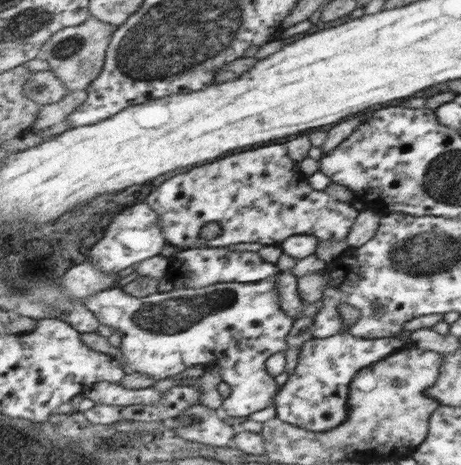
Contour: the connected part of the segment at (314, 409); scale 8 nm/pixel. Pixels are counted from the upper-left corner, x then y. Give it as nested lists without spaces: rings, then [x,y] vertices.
[[[340,304],[338,312],[344,318],[344,330],[330,338],[313,337],[307,340],[301,347],[297,367],[276,395],[277,417],[284,422],[314,432],[338,428],[349,415],[349,397],[355,376],[362,369],[380,363],[389,354],[411,344],[400,340],[400,337],[372,340],[354,337],[347,331],[352,329],[359,319],[359,310],[350,304]]]

